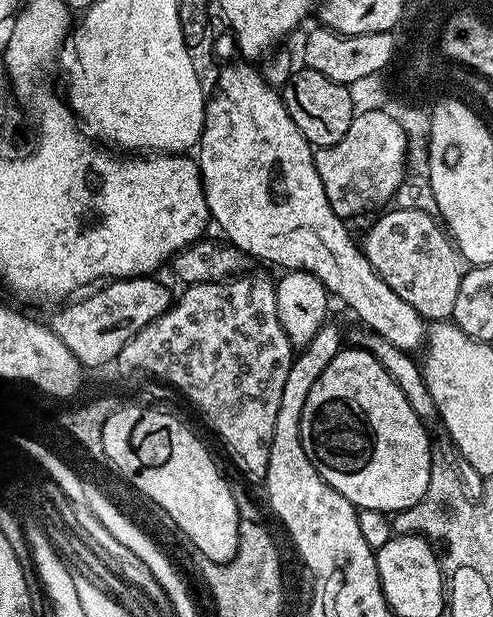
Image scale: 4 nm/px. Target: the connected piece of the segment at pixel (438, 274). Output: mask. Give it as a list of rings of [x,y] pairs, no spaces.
[[[386,209],[381,219],[374,224],[369,230],[369,235],[365,238],[365,246],[363,242],[363,253],[369,258],[373,264],[373,269],[377,271],[377,275],[390,286],[395,293],[397,293],[403,301],[409,306],[413,306],[420,312],[422,318],[426,320],[445,320],[452,315],[455,308],[455,300],[459,296],[459,284],[461,283],[461,276],[463,273],[463,259],[456,246],[453,245],[448,233],[439,225],[438,219],[432,213],[428,214],[425,210],[389,210]]]

